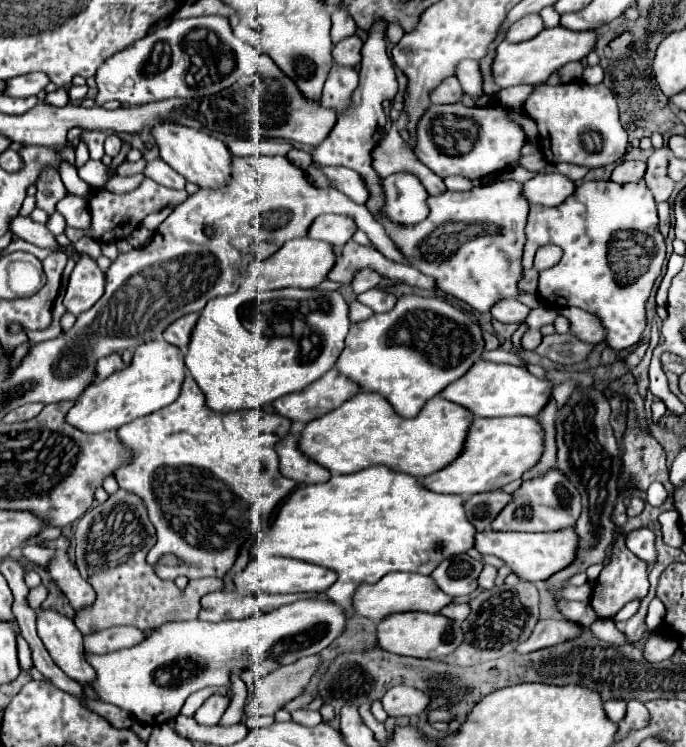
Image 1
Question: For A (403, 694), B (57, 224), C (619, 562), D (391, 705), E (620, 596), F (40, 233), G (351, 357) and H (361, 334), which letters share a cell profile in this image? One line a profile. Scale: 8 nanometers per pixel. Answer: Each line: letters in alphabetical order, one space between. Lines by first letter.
A D
B
C E
F
G H

